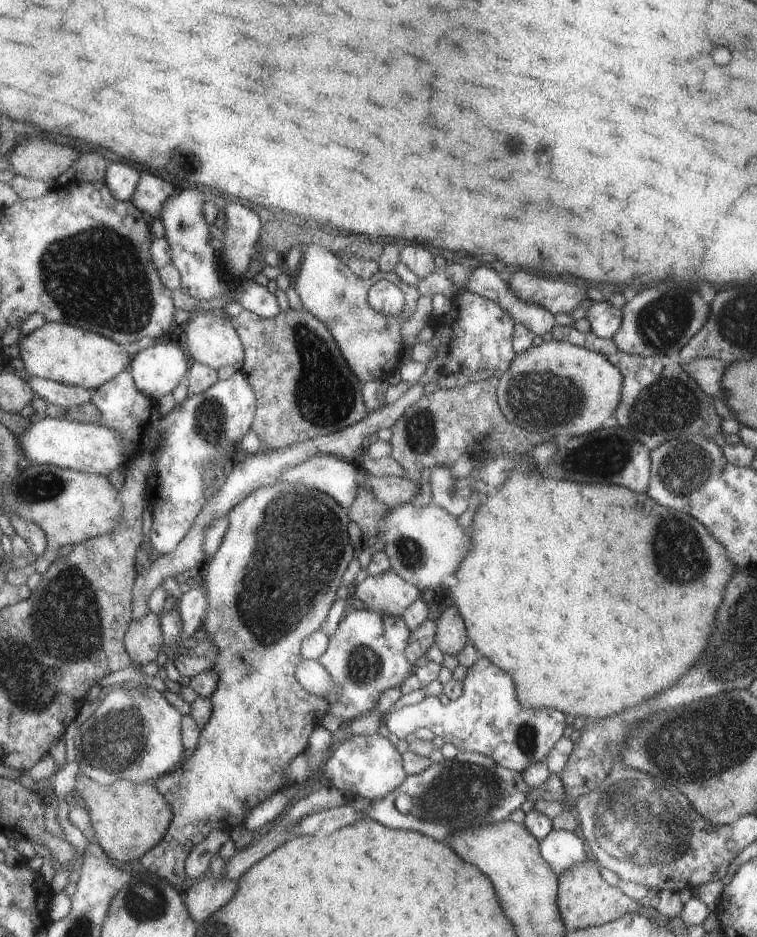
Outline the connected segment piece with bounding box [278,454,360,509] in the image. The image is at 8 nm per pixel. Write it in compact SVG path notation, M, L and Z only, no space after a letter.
M316 454L295 466L283 469L278 478L321 490L331 496L341 508L346 509L355 498L359 470L354 462L333 455Z

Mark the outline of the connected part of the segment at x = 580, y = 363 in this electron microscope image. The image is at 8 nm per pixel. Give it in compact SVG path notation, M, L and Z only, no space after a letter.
M546 337L539 345L531 345L516 353L509 361L505 372L499 375L496 382L496 403L507 422L527 432L545 434L546 439L559 442L561 438L567 440L571 436L581 436L597 430L603 420L611 418L620 397L620 390L621 375L604 356L565 341Z

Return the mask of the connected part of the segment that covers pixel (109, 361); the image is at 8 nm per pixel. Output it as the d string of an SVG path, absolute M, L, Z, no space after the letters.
M44 321L39 328L20 336L17 346L23 368L29 375L93 390L119 374L130 361L127 346L115 344L110 338L91 331L58 322Z

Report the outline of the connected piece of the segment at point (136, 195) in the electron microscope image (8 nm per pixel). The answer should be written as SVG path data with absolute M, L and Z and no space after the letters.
M141 174L131 195L130 203L153 219L157 218L161 205L171 196L169 182L153 174Z

